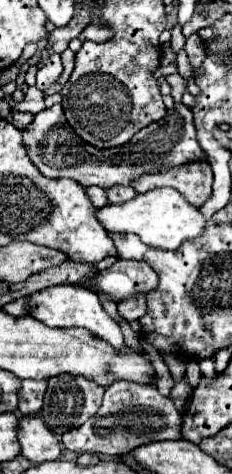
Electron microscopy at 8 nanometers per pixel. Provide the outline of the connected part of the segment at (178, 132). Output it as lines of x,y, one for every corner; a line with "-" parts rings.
182,102
174,104
166,118
148,124
142,128
130,144
124,144
120,148
96,148
80,138
74,138
74,130
64,118
62,106
54,104
52,108
46,108
38,112
32,120
32,124
24,130
24,146
28,146
30,158
34,160
34,166
48,178
72,178
80,182
82,186
100,186
100,188
112,188
112,186
130,186
134,180
138,180
144,174
170,170
176,166
184,166
188,162
200,162
208,160
206,152
200,148
196,140
196,130
192,122
192,112

